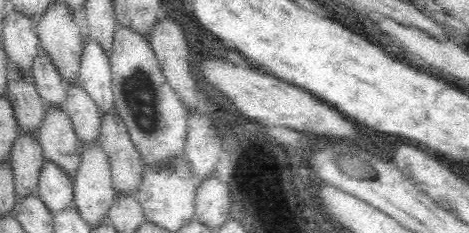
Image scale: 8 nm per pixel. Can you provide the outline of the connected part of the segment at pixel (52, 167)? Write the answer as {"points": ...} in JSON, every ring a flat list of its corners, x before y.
{"points":[[45,157,41,165,41,173,39,173,37,191,47,203,47,207,51,207,57,213,59,209,63,209,65,205,73,201,75,179,69,175,67,167]]}

